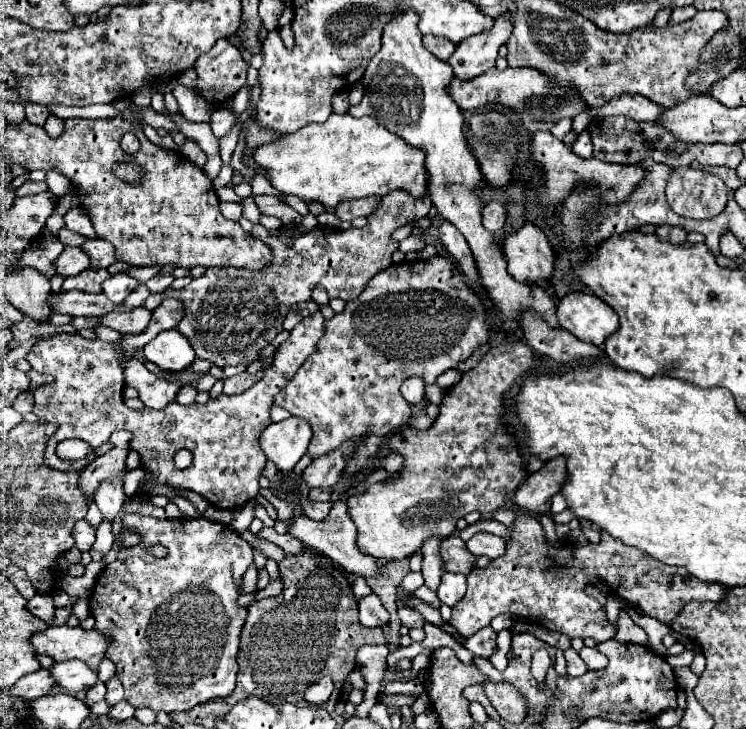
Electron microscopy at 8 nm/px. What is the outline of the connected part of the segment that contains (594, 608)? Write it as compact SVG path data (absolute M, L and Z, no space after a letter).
M517 511L515 525L509 533L507 555L493 559L485 569L471 571L467 577L467 593L463 601L453 607L449 623L463 637L471 637L487 627L495 615L513 613L517 617L529 617L531 621L571 639L591 637L597 643L607 641L616 635L617 628L607 618L605 610L601 610L599 602L585 593L585 585L593 581L605 581L611 593L619 599L637 603L647 615L663 623L671 623L677 611L681 611L681 603L705 599L717 601L725 595L723 587L693 579L685 567L657 563L643 551L609 537L605 531L601 531L599 545L589 543L585 547L575 547L567 543L565 547L551 547L545 543L539 521Z

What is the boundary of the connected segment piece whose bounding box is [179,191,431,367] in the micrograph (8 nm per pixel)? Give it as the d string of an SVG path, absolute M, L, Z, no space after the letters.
M393 191L381 199L379 207L367 217L367 225L363 229L347 229L347 231L327 231L325 227L315 227L307 235L299 235L291 227L283 227L277 231L269 231L263 225L255 225L255 237L261 239L273 251L273 261L263 267L261 271L247 271L247 269L233 269L233 267L217 267L207 269L203 277L193 279L183 291L181 301L185 303L185 317L179 323L179 331L189 339L195 355L207 359L219 367L225 365L239 365L239 363L253 363L259 359L259 353L265 345L269 345L277 333L283 331L283 319L289 313L289 307L299 301L311 299L311 287L315 283L323 285L329 297L341 297L343 301L357 299L361 291L367 287L369 279L375 277L379 271L391 267L391 255L397 249L397 241L391 239L391 233L415 219L423 213L429 213L431 199L413 199L405 195L405 191Z

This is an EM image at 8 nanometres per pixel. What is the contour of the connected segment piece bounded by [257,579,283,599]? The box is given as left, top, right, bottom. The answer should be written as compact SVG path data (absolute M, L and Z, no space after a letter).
M275 579L275 581L271 581L263 591L257 593L257 599L261 599L261 597L275 597L275 595L279 595L281 591L283 591L283 581L281 581L281 579Z

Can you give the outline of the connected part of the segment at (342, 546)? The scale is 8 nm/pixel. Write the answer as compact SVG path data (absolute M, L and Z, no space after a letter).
M373 467L371 473L368 474L368 478L363 480L358 486L350 488L346 493L343 493L339 499L333 501L333 507L329 511L329 515L323 519L323 521L311 521L309 517L305 515L295 515L293 521L289 521L289 527L287 527L287 533L291 533L293 537L297 537L305 547L313 549L313 551L319 551L321 555L333 559L335 563L339 563L347 573L355 573L355 575L361 575L361 577L369 577L369 575L379 575L379 569L377 569L377 561L373 557L367 557L363 555L361 551L357 551L357 543L355 543L355 525L347 513L347 499L352 495L364 493L369 485L386 479L388 473L381 468Z

